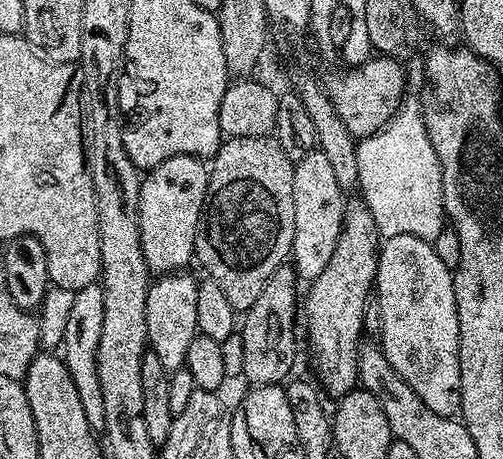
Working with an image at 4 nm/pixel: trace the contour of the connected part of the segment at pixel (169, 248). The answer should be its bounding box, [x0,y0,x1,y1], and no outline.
[136,155,208,276]

